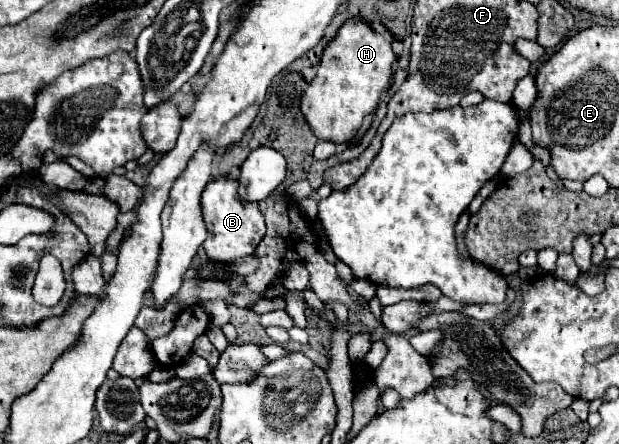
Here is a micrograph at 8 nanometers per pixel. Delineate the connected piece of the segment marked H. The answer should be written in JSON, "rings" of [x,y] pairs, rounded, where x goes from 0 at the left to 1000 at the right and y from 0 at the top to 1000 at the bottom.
{"rings":[[[582,43],[559,47],[546,79],[527,101],[514,164],[485,223],[485,250],[504,300],[536,322],[565,318],[582,295],[591,259],[604,255],[617,205],[630,191],[637,133],[630,92],[601,70],[595,52]]]}

